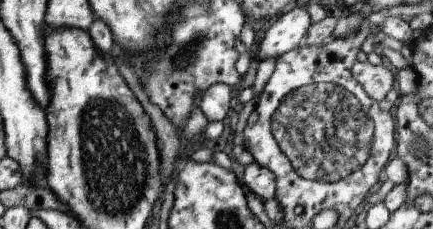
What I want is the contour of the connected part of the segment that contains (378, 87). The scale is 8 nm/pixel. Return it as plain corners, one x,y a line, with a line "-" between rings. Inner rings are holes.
368,61
356,62
351,69
352,75
364,91
380,103
394,87
395,70
388,64
372,65

